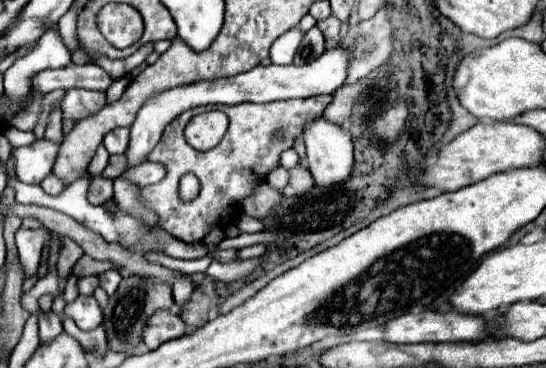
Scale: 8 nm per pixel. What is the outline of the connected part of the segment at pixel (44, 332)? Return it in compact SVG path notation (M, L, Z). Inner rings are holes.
M39 310L37 316L39 316L39 336L43 342L49 342L63 332L61 316L57 316L53 310L49 310L49 312Z

